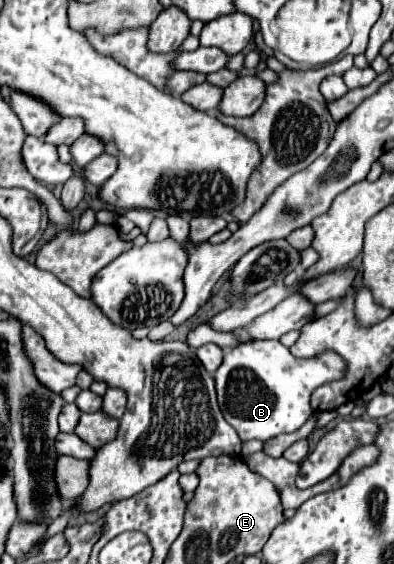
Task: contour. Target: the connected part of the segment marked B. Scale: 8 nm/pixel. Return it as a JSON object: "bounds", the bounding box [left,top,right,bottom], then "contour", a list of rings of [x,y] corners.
{"bounds":[215,340,345,442],"contour":[[[279,340],[247,342],[247,344],[241,344],[241,346],[233,348],[233,350],[227,350],[225,358],[223,358],[223,364],[215,372],[219,406],[221,406],[221,412],[223,412],[225,420],[237,430],[241,442],[247,442],[247,440],[265,442],[265,440],[271,440],[279,434],[299,430],[307,422],[307,418],[313,416],[313,408],[311,408],[313,390],[317,386],[325,384],[325,382],[341,378],[343,370],[345,370],[343,360],[337,354],[331,354],[331,352],[325,352],[317,358],[299,360]]]}

